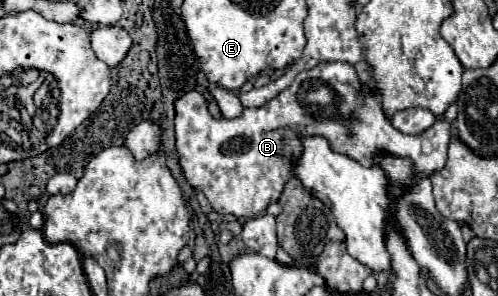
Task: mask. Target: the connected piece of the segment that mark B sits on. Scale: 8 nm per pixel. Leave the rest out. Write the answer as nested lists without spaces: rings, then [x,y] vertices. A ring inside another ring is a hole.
[[[321,62],[311,70],[303,70],[297,74],[293,84],[285,88],[279,96],[275,96],[269,104],[259,108],[245,108],[241,118],[233,120],[215,120],[207,112],[207,102],[201,98],[199,92],[187,92],[175,102],[175,138],[177,138],[177,152],[179,152],[179,164],[183,168],[183,174],[187,182],[193,188],[203,190],[207,200],[211,202],[213,210],[221,216],[233,214],[235,218],[247,220],[263,214],[269,204],[277,202],[281,196],[281,190],[285,188],[285,182],[293,178],[293,164],[301,156],[301,138],[309,136],[321,136],[337,150],[339,154],[345,154],[353,158],[355,162],[361,162],[361,166],[379,166],[377,156],[399,156],[409,158],[413,162],[415,178],[431,178],[445,166],[447,158],[447,146],[449,146],[449,128],[451,124],[443,122],[441,118],[435,120],[435,124],[425,130],[419,136],[407,136],[395,130],[389,122],[389,118],[381,110],[379,96],[365,88],[361,78],[357,76],[357,70],[347,62]]]

